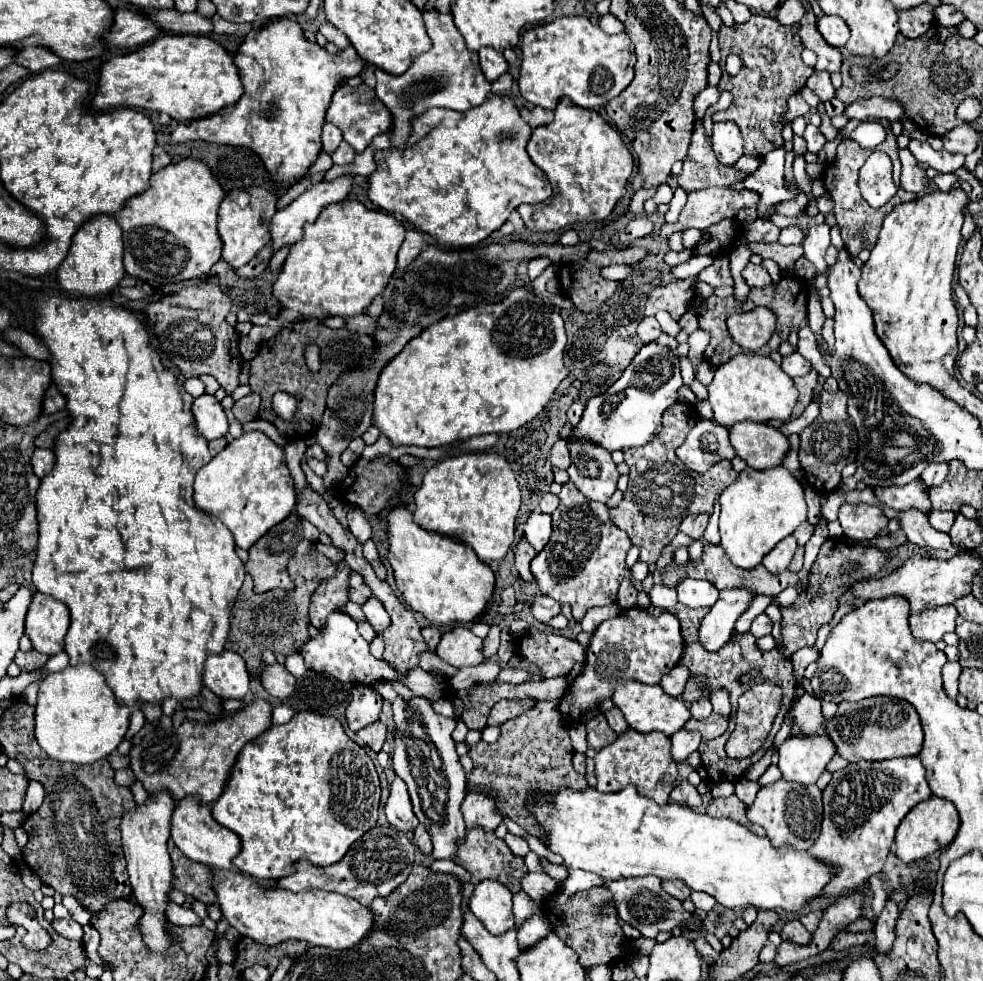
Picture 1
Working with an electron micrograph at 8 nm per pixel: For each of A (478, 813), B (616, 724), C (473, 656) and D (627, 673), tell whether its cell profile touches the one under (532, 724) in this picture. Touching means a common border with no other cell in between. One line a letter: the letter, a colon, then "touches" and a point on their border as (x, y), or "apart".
A: touches (488, 796)
B: apart
C: apart
D: touches (559, 711)

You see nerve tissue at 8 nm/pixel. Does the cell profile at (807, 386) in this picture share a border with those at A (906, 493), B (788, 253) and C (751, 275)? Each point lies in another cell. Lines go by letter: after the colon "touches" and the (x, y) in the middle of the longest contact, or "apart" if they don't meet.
A: apart
B: apart
C: apart

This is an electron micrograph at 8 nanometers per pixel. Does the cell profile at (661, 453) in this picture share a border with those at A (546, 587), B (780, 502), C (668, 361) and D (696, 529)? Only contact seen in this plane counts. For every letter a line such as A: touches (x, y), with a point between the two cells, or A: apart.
A: touches (619, 527)
B: touches (728, 485)
C: touches (654, 433)
D: touches (688, 515)

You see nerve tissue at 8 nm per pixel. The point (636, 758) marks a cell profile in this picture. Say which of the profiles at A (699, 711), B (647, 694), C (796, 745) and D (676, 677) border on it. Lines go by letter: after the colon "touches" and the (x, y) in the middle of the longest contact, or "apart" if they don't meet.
A: apart
B: touches (649, 731)
C: apart
D: apart

